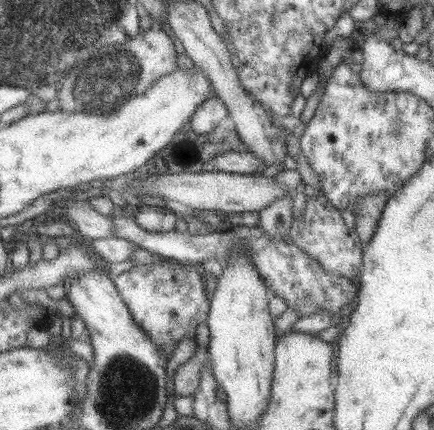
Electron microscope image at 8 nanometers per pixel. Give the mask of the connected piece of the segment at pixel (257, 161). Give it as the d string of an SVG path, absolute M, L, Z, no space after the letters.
M245 150L244 153L229 151L212 156L208 167L214 171L232 174L257 175L261 174L265 165L261 163L261 158L255 158Z

